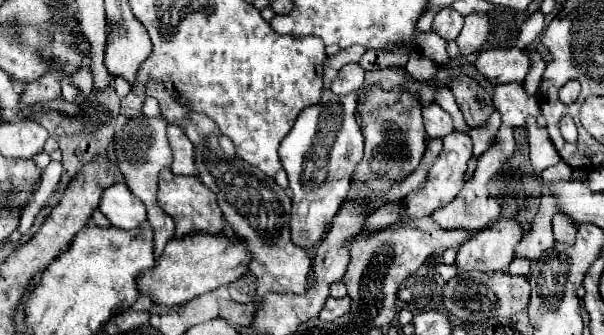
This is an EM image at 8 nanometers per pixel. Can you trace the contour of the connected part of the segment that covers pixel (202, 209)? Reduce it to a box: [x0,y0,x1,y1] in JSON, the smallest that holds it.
[158,169,224,239]

